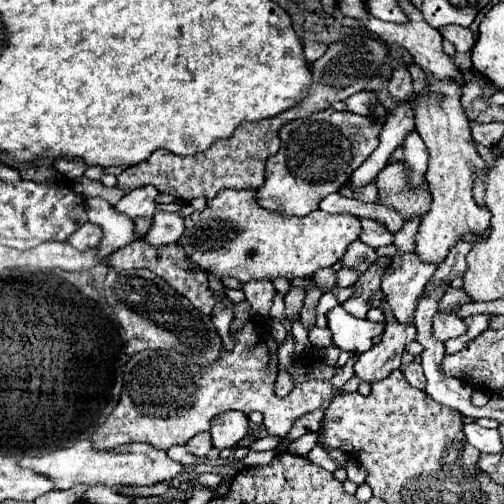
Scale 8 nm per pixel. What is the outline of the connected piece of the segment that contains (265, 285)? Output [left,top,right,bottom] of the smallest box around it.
[242,280,276,316]

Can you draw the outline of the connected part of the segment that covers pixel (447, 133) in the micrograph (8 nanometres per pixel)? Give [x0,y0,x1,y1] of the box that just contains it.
[414,80,490,264]

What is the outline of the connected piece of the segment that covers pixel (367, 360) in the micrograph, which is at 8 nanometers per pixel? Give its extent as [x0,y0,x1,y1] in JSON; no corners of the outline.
[354,299,416,382]

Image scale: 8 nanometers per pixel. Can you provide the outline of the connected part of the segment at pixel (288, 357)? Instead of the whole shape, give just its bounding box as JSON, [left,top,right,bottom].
[278,320,295,370]

